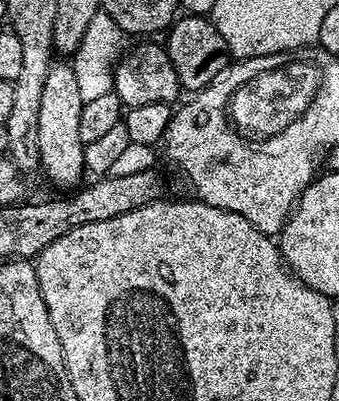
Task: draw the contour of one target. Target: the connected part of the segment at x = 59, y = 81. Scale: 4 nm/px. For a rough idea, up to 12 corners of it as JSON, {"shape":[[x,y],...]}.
{"shape":[[54,61],[39,103],[40,169],[59,186],[86,173],[83,103]]}

